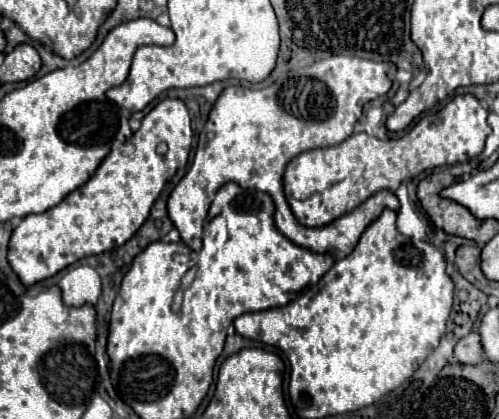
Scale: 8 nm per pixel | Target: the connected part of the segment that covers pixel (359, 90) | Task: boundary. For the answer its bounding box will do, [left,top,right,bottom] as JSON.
[167,55,399,260]

